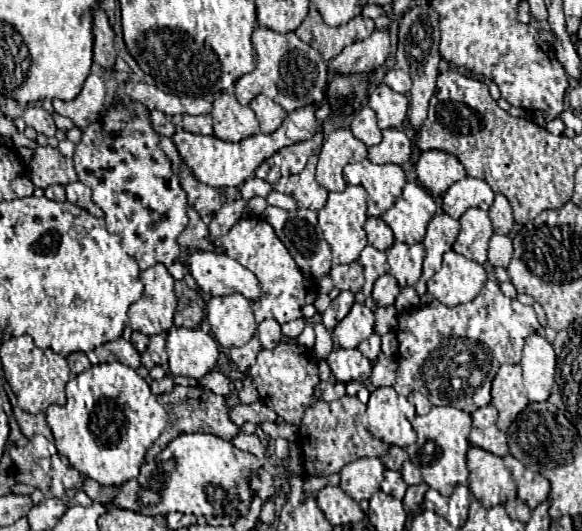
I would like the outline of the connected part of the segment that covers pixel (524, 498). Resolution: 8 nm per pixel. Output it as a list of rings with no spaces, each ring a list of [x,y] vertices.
[[[512,455],[504,457],[504,465],[510,469],[516,487],[518,487],[518,499],[522,503],[526,503],[530,509],[534,509],[536,505],[540,505],[542,501],[548,499],[550,493],[550,483],[540,475],[540,473],[532,473],[528,471],[518,459],[514,459]]]

